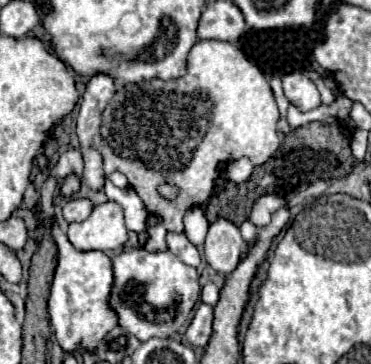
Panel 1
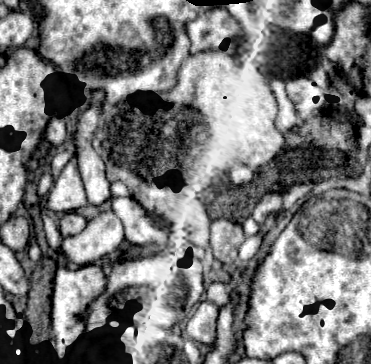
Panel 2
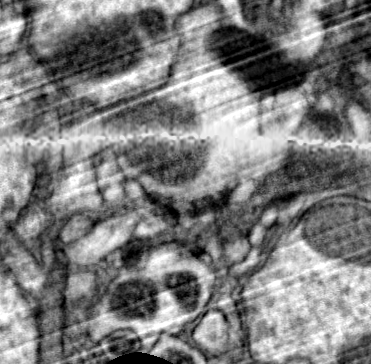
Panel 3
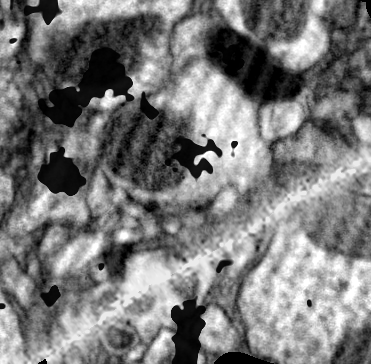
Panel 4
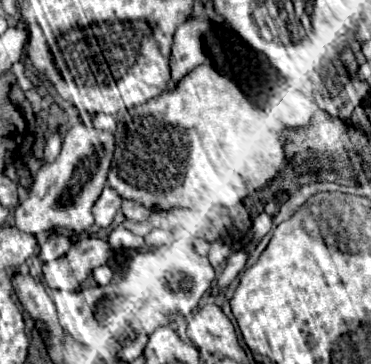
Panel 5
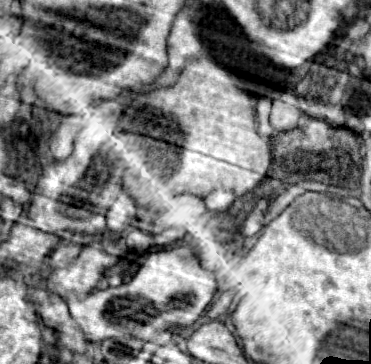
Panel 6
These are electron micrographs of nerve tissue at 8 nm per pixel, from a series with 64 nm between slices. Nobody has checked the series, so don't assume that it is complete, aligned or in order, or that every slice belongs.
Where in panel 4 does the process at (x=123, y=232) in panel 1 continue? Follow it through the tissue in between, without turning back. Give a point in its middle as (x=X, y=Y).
(x=65, y=266)

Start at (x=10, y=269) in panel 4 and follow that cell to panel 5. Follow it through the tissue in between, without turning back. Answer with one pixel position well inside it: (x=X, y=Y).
(x=37, y=303)

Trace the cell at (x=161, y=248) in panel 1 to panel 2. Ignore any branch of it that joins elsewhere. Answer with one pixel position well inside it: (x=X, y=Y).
(x=138, y=226)

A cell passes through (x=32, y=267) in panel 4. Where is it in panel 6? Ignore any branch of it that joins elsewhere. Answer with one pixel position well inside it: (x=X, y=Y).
(x=170, y=291)

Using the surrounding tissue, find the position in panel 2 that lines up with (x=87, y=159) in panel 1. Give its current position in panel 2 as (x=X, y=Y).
(x=84, y=165)

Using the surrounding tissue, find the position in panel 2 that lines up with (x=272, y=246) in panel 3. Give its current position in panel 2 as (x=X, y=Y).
(x=265, y=240)

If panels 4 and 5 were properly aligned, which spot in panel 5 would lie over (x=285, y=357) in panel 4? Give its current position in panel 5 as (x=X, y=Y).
(x=282, y=355)

